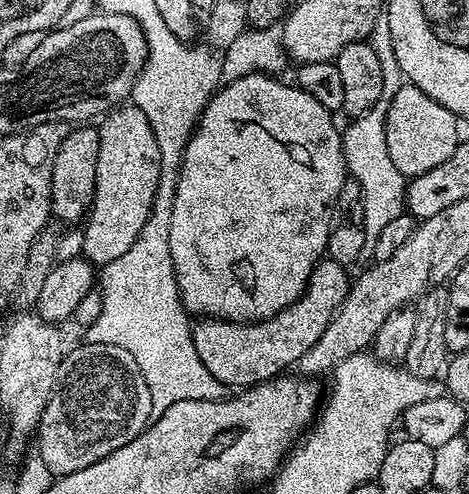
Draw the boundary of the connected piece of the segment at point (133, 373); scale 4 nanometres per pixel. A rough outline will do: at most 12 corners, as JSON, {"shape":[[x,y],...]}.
{"shape":[[115,345],[63,356],[36,430],[55,478],[136,439],[152,395]]}

